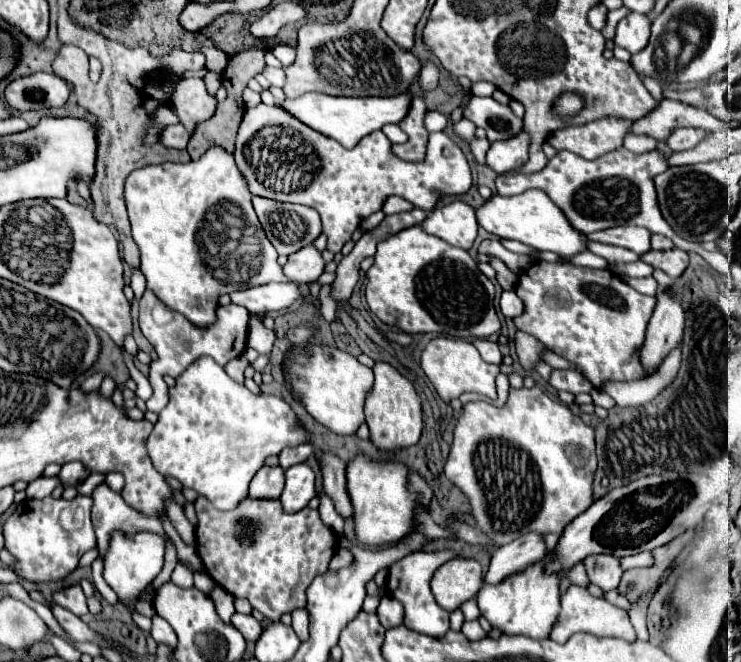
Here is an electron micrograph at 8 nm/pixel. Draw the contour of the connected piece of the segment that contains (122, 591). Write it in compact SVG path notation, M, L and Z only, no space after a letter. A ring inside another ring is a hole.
M114 531L112 537L110 537L108 551L102 557L102 561L104 561L104 571L102 571L104 581L116 591L118 601L132 611L134 623L140 629L144 629L144 631L150 631L150 625L152 623L150 623L148 617L144 617L144 615L140 615L136 611L136 603L140 601L140 595L148 587L148 583L162 571L164 551L166 551L166 541L160 535L156 535L156 533L138 531L134 535L124 535L120 531Z

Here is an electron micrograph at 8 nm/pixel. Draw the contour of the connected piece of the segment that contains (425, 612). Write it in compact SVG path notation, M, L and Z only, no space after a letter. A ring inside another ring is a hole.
M442 549L442 551L416 551L416 553L408 553L404 559L396 561L390 567L390 575L386 581L386 591L390 597L396 597L398 601L402 601L406 617L404 617L404 625L418 631L418 633L426 633L430 637L438 637L444 635L450 627L448 627L448 611L442 609L432 591L430 591L430 579L434 575L434 571L444 565L448 559L458 557L458 553L454 549Z

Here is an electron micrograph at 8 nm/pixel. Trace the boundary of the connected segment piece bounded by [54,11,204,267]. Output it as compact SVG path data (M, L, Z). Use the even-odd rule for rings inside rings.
M58 11L58 35L60 35L60 41L66 45L62 45L54 61L54 73L74 85L78 103L86 107L90 113L94 113L98 117L98 127L102 127L102 135L98 137L96 175L90 181L94 217L106 225L116 227L118 239L124 251L124 261L132 267L138 267L140 251L130 233L130 223L128 223L126 203L124 203L124 181L134 169L152 165L154 145L146 145L144 135L148 133L148 127L152 125L156 109L162 105L170 105L172 87L182 79L186 71L204 67L204 55L186 53L182 49L170 51L166 55L152 55L144 47L126 47L122 43L106 39L104 35L92 31L90 27L74 23L70 15L66 15L66 11ZM70 45L76 45L76 47L70 47ZM86 55L94 55L102 61L103 71L98 83L92 83L88 77ZM94 89L97 89L99 93L94 93ZM88 93L94 93L93 100L88 100Z

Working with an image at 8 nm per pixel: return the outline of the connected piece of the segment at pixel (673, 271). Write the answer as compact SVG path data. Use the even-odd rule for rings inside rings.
M668 249L668 251L648 251L640 255L640 259L652 267L666 271L672 279L678 279L684 269L688 267L688 253L682 249Z

